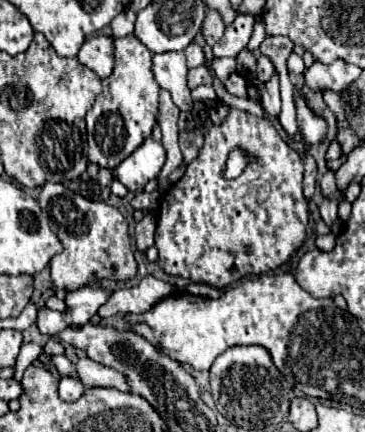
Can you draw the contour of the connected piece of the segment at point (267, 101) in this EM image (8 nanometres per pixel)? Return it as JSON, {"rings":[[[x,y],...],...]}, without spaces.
{"rings":[[[275,71],[271,75],[271,79],[263,85],[263,93],[261,93],[261,105],[271,113],[271,115],[279,115],[281,111],[281,97],[279,97],[279,73]]]}

